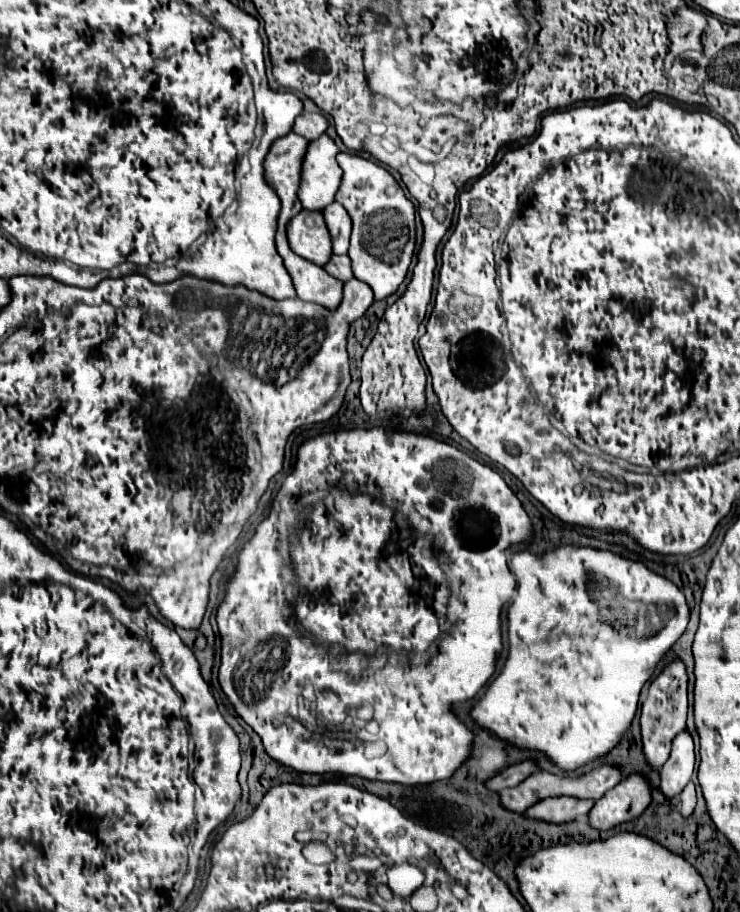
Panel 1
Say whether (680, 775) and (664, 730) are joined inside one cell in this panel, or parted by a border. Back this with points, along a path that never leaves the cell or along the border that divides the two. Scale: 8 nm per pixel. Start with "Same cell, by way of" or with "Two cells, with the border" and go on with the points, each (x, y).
Two cells, with the border (659, 770), (666, 763), (666, 760), (668, 760), (669, 758), (673, 739), (679, 733), (681, 733), (682, 730), (686, 729)

